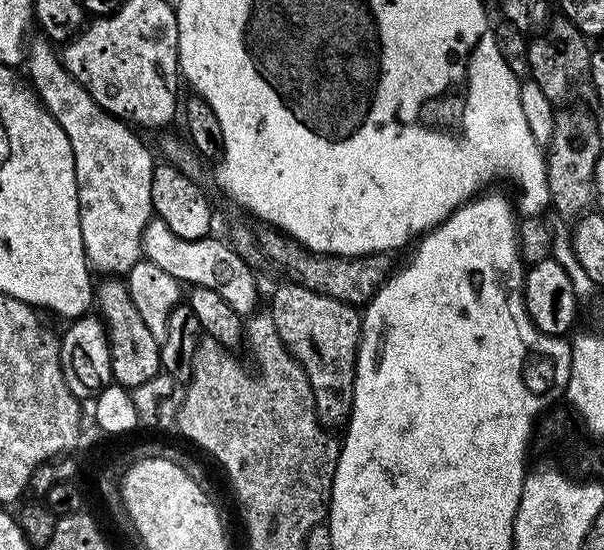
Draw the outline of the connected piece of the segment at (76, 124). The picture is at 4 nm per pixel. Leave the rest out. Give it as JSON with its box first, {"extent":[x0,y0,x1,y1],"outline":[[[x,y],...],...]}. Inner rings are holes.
{"extent":[25,37,157,277],"outline":[[[39,37],[35,44],[25,51],[25,68],[31,74],[29,83],[38,95],[38,100],[47,111],[65,129],[65,137],[69,137],[69,145],[75,158],[75,180],[77,181],[77,197],[79,198],[79,224],[81,225],[81,241],[84,242],[84,253],[87,261],[96,272],[104,271],[107,277],[123,277],[133,269],[139,259],[144,258],[143,234],[147,223],[153,217],[153,173],[157,159],[139,140],[140,132],[132,129],[124,120],[110,115],[91,94],[81,86],[72,75],[63,68],[60,52],[46,38]]]}

